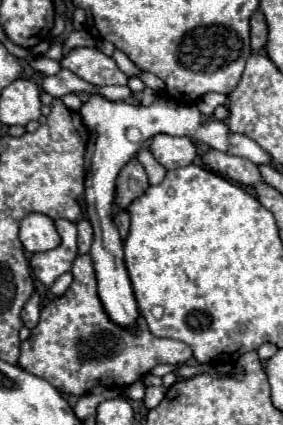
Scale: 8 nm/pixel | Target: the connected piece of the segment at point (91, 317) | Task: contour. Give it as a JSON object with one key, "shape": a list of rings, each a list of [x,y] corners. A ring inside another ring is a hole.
{"shape":[[[78,222],[78,258],[72,266],[74,282],[64,296],[52,300],[40,314],[40,322],[30,330],[30,338],[20,344],[18,366],[26,372],[44,378],[58,392],[82,396],[86,390],[102,384],[106,388],[130,386],[148,374],[156,364],[184,364],[192,350],[178,340],[156,338],[148,330],[144,318],[138,318],[136,330],[116,326],[104,312],[96,292],[96,274],[88,256],[92,244],[90,222]]]}

